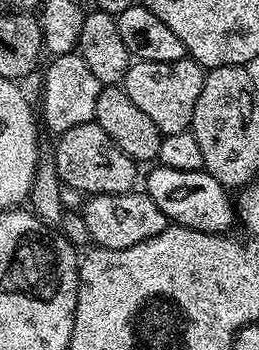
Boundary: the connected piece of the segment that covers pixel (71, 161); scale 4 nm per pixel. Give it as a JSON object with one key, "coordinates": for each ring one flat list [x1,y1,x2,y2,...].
{"coordinates":[[94,120,80,123,80,127,68,127,68,131,57,134,55,141,58,142,52,146,52,152,63,185,84,195,120,195,135,188,134,180,138,177,139,166,128,155,124,155,124,151,120,151,112,139,108,139,104,127,100,127]]}

